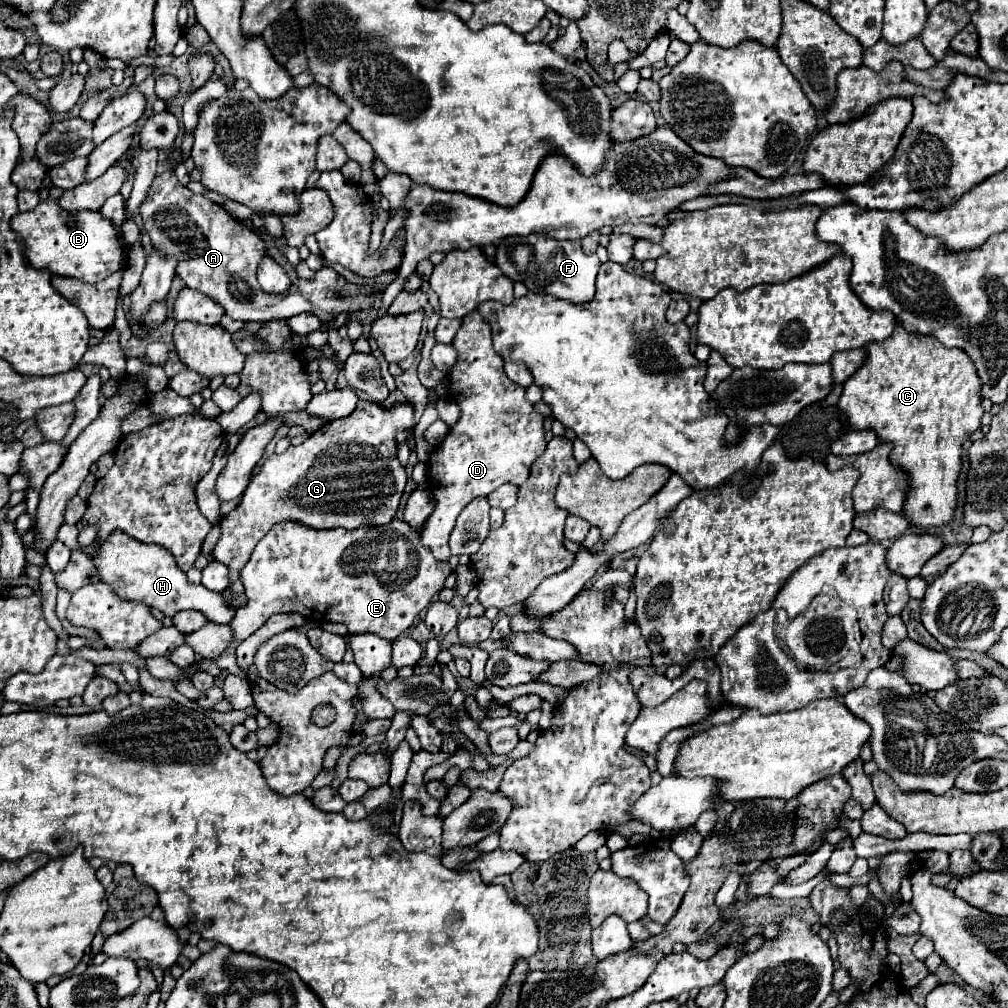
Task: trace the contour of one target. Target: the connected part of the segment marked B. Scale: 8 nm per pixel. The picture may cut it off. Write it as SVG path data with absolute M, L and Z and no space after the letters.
M53 199L39 203L33 211L17 213L11 219L11 229L23 237L25 255L35 269L47 269L55 275L75 277L85 283L97 283L109 273L123 269L123 243L113 225L95 211L69 213Z

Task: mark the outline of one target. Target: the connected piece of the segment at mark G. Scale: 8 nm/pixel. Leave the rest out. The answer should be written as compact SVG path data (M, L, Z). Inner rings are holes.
M361 399L351 415L327 421L305 443L291 445L281 455L273 453L251 477L239 505L221 517L221 537L213 557L231 571L241 571L257 541L279 521L299 521L311 529L357 529L389 523L407 483L405 469L397 459L395 435L415 425L415 403L383 407Z

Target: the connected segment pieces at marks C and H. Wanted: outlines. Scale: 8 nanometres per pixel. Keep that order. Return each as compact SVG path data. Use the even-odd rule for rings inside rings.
M899 321L895 323L893 335L887 341L881 343L869 343L867 347L867 357L863 361L863 365L843 383L843 393L837 401L839 411L847 417L851 429L875 429L881 441L893 441L893 451L889 455L889 459L903 467L909 475L911 475L911 493L909 499L905 501L905 509L903 515L919 527L941 527L945 523L951 521L953 517L953 509L957 503L957 477L959 477L959 469L961 469L961 445L971 437L971 433L975 433L979 429L981 417L983 417L983 409L981 409L981 393L979 393L979 375L975 373L975 365L971 365L971 359L967 357L967 353L963 353L963 349L947 349L943 345L939 345L939 341L935 341L935 337L915 337L915 333L907 335L907 329L903 329L903 325L899 325Z
M119 531L111 533L107 539L97 539L93 545L97 551L91 555L91 559L95 561L95 569L99 569L99 579L111 585L125 601L143 601L147 607L155 607L167 617L173 617L185 609L193 609L201 611L213 623L227 625L233 619L235 609L225 603L221 593L213 593L203 585L187 583L185 573L179 571L171 553L167 553L167 549L161 545L141 543Z

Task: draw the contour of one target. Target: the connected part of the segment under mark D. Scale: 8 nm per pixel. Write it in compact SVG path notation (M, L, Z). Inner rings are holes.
M473 311L463 319L453 347L459 353L459 361L447 377L449 397L459 405L461 417L429 457L435 509L419 531L423 545L429 547L439 561L451 557L449 535L465 505L475 497L487 497L503 483L523 485L531 465L547 445L543 415L525 399L525 389L505 377L503 359L495 353L491 343L491 329L479 313Z

